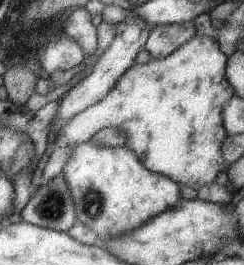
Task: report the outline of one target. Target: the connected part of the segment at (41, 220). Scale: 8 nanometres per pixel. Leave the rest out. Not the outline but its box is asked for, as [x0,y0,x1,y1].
[20,174,78,233]

